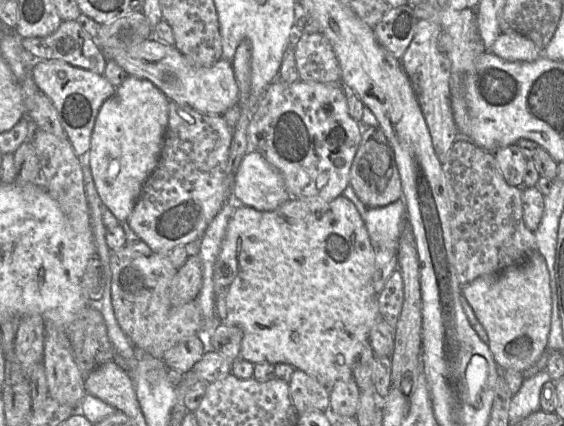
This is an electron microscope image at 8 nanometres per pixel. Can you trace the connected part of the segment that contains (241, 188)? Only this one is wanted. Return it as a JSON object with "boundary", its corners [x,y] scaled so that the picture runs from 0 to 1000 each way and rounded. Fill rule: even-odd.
{"boundary":[[[436,357],[417,408],[411,462],[457,495],[482,495],[514,467],[496,408],[457,357]]]}

